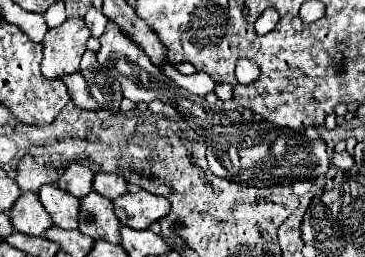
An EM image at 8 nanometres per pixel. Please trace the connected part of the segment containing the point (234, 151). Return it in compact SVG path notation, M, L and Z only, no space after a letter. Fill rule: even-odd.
M113 20L107 22L99 42L101 50L97 52L97 62L121 84L123 98L145 104L151 100L161 100L185 116L185 122L205 142L209 168L215 176L263 190L279 184L291 184L295 180L313 180L327 174L329 158L321 138L305 140L299 132L267 124L265 120L247 122L237 110L223 110L215 104L207 104L203 96L195 96L185 88L179 88L163 72L159 72L159 68L151 64L149 56L143 54L143 48L139 48L119 26L115 26ZM263 152L267 154L263 156Z

